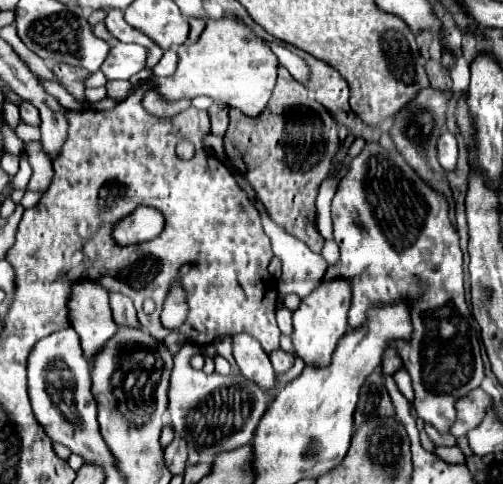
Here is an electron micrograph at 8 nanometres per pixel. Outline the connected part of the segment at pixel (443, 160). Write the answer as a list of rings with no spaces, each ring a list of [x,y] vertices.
[[[443,132],[439,136],[437,156],[439,156],[439,164],[443,166],[443,170],[451,172],[455,168],[455,164],[457,164],[457,140],[451,132]]]

